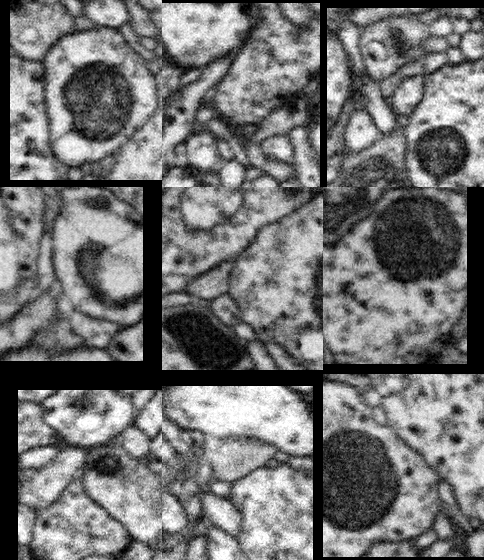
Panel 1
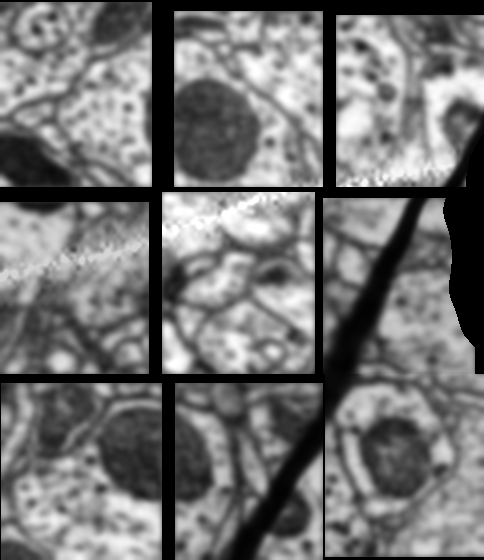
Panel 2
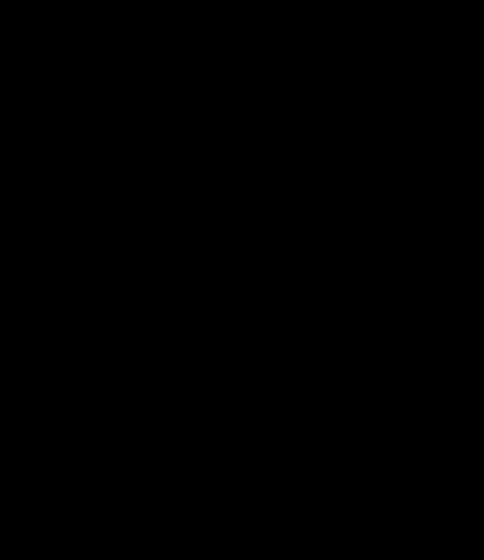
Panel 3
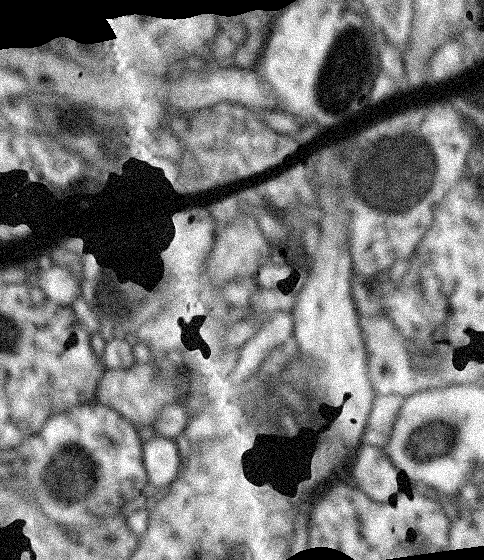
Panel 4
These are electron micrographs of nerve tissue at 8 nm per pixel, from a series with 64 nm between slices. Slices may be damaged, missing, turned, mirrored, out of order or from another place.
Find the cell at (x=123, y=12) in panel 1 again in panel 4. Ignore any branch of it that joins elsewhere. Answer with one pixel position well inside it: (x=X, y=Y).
(x=161, y=458)

